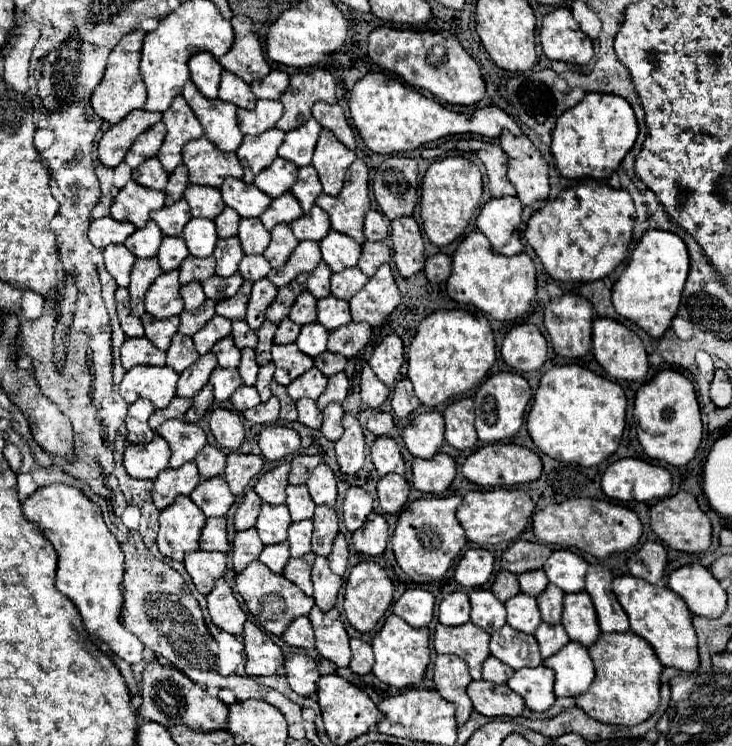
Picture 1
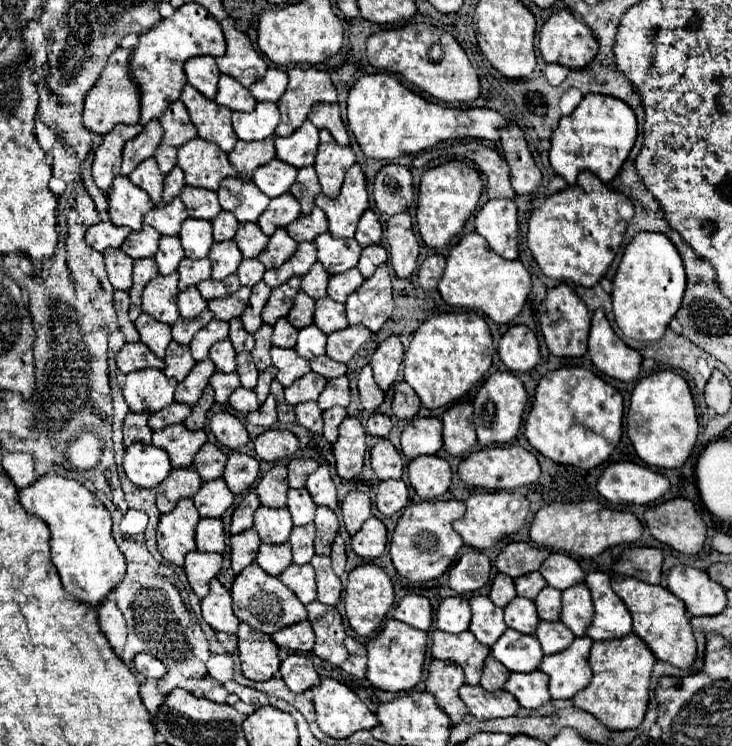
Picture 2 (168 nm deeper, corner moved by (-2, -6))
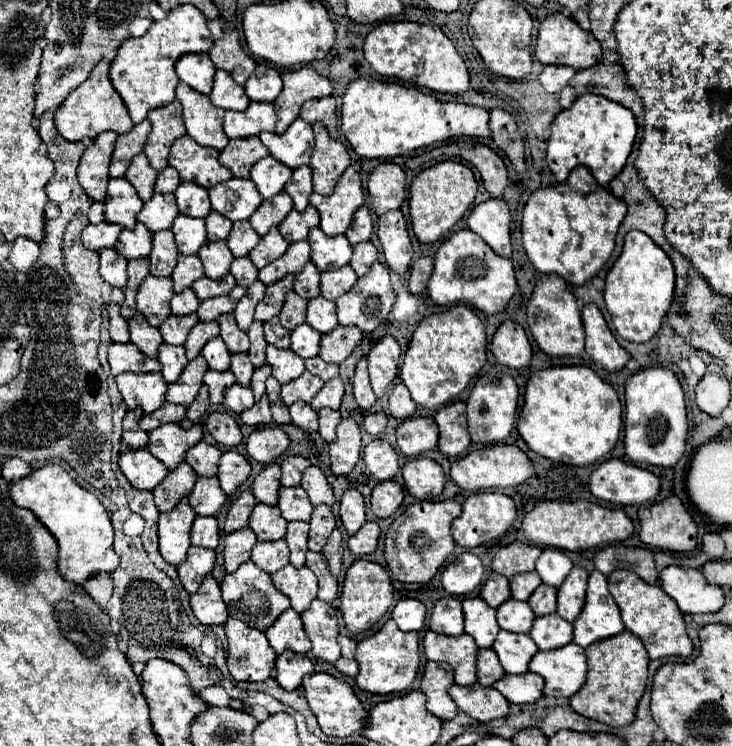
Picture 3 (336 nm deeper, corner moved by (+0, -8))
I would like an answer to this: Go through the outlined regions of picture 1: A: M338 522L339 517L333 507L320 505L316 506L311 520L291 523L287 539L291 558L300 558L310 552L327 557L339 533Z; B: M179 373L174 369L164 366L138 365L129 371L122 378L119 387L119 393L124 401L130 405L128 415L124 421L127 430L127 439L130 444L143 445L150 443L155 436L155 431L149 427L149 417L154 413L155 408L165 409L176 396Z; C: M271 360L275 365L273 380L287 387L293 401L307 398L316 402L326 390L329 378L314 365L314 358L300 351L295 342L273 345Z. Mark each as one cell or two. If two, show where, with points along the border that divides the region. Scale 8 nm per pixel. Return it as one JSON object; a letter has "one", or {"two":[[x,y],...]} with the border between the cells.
{"A":{"two":[[311,520],[310,545],[312,551]]},"B":{"two":[[129,404],[136,399],[148,399],[155,407]]},"C":{"two":[[315,366],[294,378],[286,386]]}}

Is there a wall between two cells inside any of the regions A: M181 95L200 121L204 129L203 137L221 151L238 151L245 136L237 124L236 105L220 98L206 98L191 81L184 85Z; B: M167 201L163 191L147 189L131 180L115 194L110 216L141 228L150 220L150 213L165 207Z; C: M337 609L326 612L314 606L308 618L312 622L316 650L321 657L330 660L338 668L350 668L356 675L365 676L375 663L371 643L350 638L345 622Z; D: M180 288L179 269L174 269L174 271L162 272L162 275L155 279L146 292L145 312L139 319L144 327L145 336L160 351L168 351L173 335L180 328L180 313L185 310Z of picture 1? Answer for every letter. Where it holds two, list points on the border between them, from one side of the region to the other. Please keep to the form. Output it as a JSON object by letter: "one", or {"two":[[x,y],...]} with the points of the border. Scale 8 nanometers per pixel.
{"A":"one","B":"one","C":{"two":[[351,638],[348,641],[352,654],[349,660],[349,667]]},"D":{"two":[[145,312],[156,318],[165,318],[176,314],[179,316]]}}

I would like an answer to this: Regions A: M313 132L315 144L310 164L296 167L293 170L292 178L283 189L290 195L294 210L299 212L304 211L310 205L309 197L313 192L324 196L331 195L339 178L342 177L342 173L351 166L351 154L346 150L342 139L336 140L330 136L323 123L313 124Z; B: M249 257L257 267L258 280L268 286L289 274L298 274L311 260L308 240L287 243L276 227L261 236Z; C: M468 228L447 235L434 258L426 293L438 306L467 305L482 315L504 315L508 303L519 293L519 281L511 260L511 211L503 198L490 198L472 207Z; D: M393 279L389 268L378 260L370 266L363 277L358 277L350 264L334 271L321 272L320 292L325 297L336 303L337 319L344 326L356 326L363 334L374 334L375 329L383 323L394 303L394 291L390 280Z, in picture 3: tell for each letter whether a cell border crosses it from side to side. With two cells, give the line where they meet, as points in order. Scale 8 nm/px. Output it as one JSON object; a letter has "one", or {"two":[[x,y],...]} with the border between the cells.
{"A":{"two":[[309,164],[311,178],[313,191]]},"B":{"two":[[289,244],[280,256],[259,270]]},"C":{"two":[[468,228],[475,232],[497,254],[510,258]]},"D":{"two":[[358,277],[355,283],[334,301]]}}

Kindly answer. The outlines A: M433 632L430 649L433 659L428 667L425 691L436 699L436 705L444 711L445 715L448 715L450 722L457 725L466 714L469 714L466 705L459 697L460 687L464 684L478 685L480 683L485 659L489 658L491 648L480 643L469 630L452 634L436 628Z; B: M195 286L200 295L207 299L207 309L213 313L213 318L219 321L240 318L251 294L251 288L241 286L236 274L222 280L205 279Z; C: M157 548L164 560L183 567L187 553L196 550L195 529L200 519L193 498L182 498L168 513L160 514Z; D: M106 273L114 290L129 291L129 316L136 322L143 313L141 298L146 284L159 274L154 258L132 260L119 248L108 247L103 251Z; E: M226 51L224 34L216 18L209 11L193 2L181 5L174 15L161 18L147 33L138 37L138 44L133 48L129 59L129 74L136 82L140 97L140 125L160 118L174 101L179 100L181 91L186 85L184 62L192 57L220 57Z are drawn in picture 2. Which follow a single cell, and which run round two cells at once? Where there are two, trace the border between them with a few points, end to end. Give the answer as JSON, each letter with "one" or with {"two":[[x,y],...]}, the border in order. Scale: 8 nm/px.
{"A":{"two":[[432,659],[447,660],[455,663],[463,672],[466,683]]},"B":{"two":[[241,286],[225,296],[212,298],[208,301]]},"C":"one","D":{"two":[[134,260],[131,271],[132,283],[129,290]]},"E":"one"}

